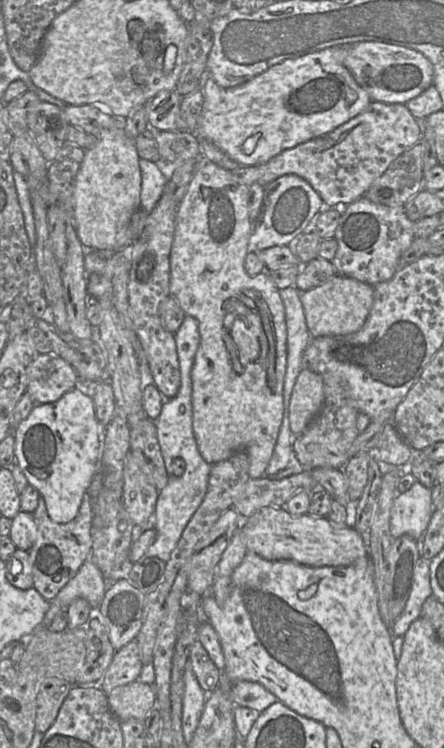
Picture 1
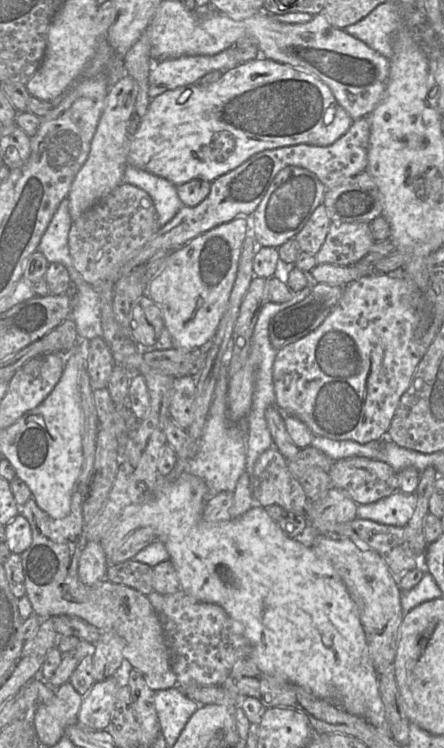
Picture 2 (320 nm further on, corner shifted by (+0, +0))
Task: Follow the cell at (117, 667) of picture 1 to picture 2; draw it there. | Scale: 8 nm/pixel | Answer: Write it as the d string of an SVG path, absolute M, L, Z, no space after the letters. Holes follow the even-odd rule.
M116 675L95 682L82 699L76 722L87 729L107 729L120 686L121 679Z

